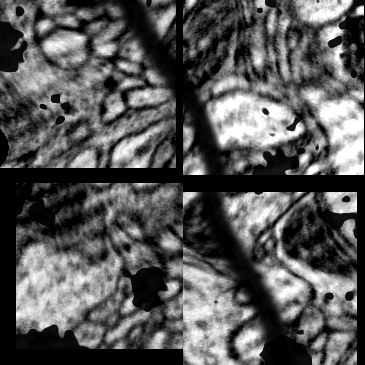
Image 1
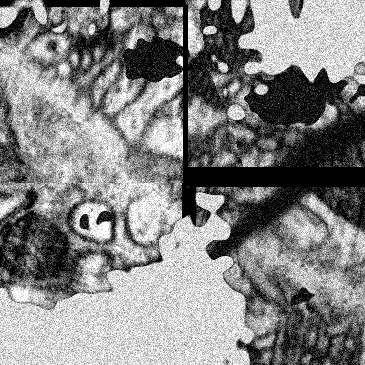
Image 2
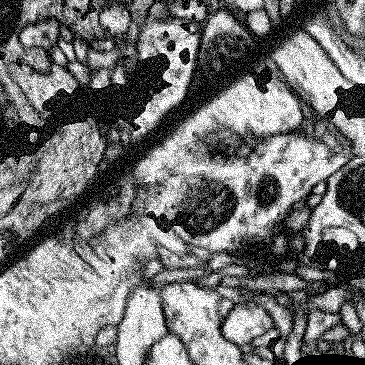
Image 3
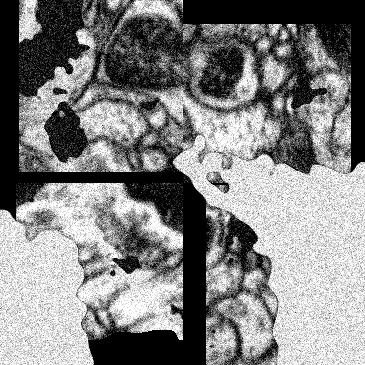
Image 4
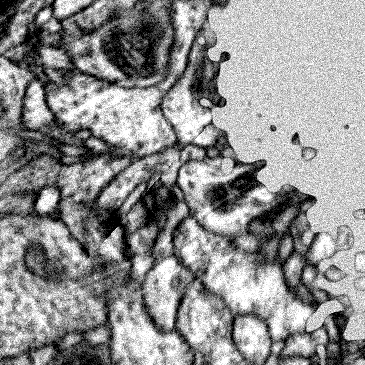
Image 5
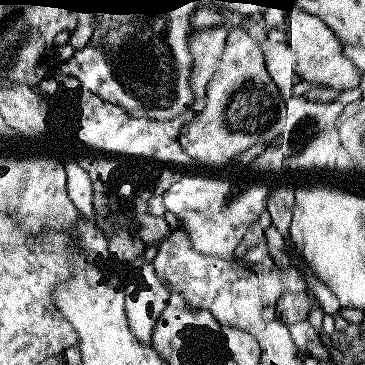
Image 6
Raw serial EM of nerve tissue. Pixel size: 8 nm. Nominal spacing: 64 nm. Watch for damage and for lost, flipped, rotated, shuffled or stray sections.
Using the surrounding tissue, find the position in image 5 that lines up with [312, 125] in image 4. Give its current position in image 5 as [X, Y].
[26, 106]

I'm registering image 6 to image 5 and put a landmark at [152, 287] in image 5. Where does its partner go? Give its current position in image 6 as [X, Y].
[130, 312]

